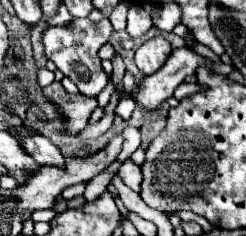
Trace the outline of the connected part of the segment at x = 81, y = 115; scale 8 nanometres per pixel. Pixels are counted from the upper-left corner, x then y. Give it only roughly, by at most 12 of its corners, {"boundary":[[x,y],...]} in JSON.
{"boundary":[[62,83],[42,89],[66,119],[66,133],[76,135],[98,107],[86,95],[66,95]]}

